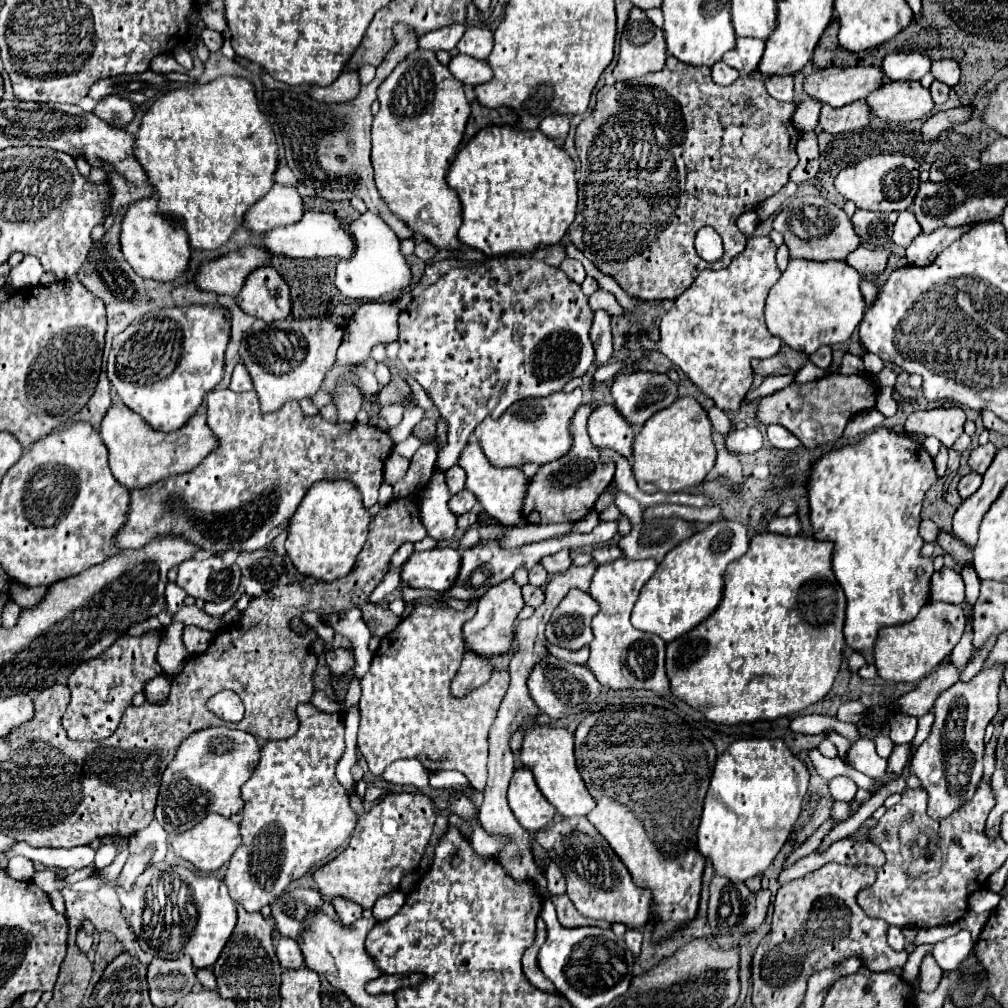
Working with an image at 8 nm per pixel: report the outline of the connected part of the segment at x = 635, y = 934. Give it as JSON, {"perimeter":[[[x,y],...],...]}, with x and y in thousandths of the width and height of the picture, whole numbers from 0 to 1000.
{"perimeter":[[[623,923],[623,925],[621,925],[621,938],[623,938],[625,944],[633,950],[635,938],[637,938],[637,925],[635,925],[635,923]]]}

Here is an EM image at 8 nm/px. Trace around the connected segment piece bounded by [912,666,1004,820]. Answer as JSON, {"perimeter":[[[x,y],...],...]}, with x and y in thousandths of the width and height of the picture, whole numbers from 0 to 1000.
{"perimeter":[[[996,661],[974,665],[962,677],[948,677],[933,688],[927,700],[927,720],[923,730],[913,738],[905,752],[905,766],[913,772],[921,786],[921,810],[927,813],[940,812],[952,798],[964,794],[974,774],[976,752],[976,724],[990,706],[990,681],[994,677]]]}

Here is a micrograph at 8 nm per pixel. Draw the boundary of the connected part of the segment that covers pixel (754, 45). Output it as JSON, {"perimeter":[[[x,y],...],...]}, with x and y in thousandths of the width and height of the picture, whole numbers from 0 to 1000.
{"perimeter":[[[732,38],[728,52],[720,52],[716,60],[736,73],[748,73],[752,69],[756,52],[758,52],[758,40]]]}

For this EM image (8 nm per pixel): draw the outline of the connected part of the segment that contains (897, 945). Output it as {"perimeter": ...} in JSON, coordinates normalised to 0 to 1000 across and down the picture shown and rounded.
{"perimeter":[[[883,919],[883,923],[881,923],[881,937],[887,942],[891,942],[891,944],[899,944],[899,933],[897,933],[897,927],[895,927],[893,921]]]}

